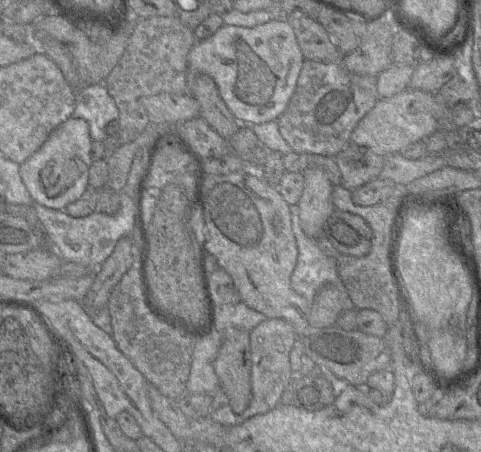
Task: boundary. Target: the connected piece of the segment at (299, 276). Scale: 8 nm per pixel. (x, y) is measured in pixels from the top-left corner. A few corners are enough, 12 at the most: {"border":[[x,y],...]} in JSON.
{"border":[[289,205],[297,263],[292,289],[313,302],[326,284],[341,284],[336,259],[302,230]]}

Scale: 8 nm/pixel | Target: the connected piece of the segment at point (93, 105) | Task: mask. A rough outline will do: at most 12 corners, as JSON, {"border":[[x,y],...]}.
{"border":[[103,83],[74,91],[71,117],[84,119],[103,141],[119,110]]}

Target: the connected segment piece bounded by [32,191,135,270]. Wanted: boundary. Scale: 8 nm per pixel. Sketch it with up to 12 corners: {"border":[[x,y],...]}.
{"border":[[132,195],[114,215],[32,207],[63,261],[96,270],[132,234]]}

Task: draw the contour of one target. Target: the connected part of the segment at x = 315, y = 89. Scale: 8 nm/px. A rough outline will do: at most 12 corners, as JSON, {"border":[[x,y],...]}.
{"border":[[304,59],[276,120],[299,154],[335,157],[379,100],[377,76]]}

